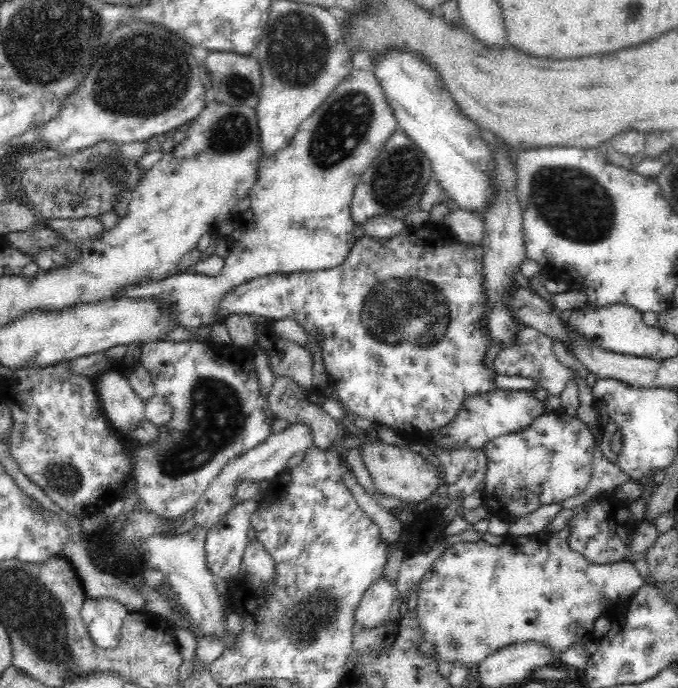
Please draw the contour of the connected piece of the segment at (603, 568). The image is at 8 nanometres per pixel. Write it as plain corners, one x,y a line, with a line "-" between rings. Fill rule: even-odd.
544,530
538,534
518,537
511,539
507,537
499,546
492,546
485,541
480,540
478,542
458,542
448,547
440,557
438,557
431,567
426,571
426,574
422,576
419,581
417,594
417,606
415,608
416,619
420,623
423,632
424,642
431,642
434,644
434,658
436,663
439,661
448,661
450,664
459,665
465,664
468,669
476,668
490,653
496,652
499,648
510,646
514,643
526,643
528,641
538,641
548,645
550,651
552,651
552,663
557,662
560,659
559,655
565,651
569,646
578,646
578,644
585,644
586,641
592,638
592,630
594,628
594,621
599,616
606,616
609,610
606,612
602,608
603,599
609,598
609,604
611,606
618,605
620,601
628,599
633,595
643,584
652,584
654,579
647,576
643,578
630,561
620,561
608,564
592,564
585,559
585,556
574,552
570,549
569,543
563,537
563,535
553,535
546,533

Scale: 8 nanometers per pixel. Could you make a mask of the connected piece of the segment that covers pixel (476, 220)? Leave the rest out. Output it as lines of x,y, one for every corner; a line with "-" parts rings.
453,208
444,216
444,226
450,236
463,243
478,244
484,236
483,214
478,211
466,211

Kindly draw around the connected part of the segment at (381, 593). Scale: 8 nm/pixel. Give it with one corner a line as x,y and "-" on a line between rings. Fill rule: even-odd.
380,577
362,595
354,612
356,629
369,629
378,626
390,612
390,607
398,594
397,581

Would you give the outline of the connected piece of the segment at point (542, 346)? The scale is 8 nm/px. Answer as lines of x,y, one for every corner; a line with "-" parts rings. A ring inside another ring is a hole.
520,327
513,338
513,343
501,349
493,362
493,370
502,376
524,376
537,381
538,388
547,390
549,397
560,397
564,386
574,384
576,372
562,365
552,351
553,340
546,334
532,327

